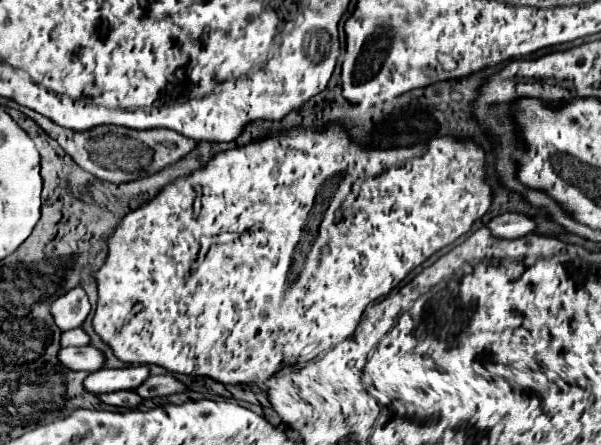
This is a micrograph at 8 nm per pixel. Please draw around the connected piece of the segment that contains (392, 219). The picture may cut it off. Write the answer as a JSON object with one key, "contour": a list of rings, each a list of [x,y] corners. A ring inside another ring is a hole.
{"contour":[[[330,122],[322,130],[296,126],[288,132],[266,136],[258,140],[258,144],[250,144],[248,150],[246,146],[242,146],[230,152],[218,152],[218,156],[214,156],[214,160],[206,164],[206,168],[200,168],[190,176],[182,176],[166,184],[166,188],[162,188],[162,192],[158,192],[154,200],[148,200],[144,204],[146,208],[142,206],[142,210],[138,208],[126,214],[122,218],[122,224],[118,224],[118,228],[110,234],[106,260],[102,268],[98,268],[98,272],[94,274],[98,284],[98,308],[92,318],[92,328],[102,338],[102,342],[106,342],[112,348],[114,356],[128,366],[156,364],[172,374],[208,376],[220,384],[234,384],[234,386],[266,382],[284,366],[308,362],[316,358],[320,352],[326,352],[338,342],[352,336],[356,326],[360,324],[360,316],[364,314],[370,302],[388,296],[416,266],[426,262],[440,248],[450,246],[454,240],[470,232],[472,224],[488,212],[490,204],[492,204],[492,186],[486,180],[486,154],[484,154],[484,148],[476,144],[472,138],[440,136],[440,138],[432,138],[426,144],[396,146],[390,150],[380,150],[366,144],[354,144],[354,140],[346,136],[346,126],[340,122]],[[202,236],[208,238],[210,248],[204,254],[202,264],[198,264],[194,274],[190,274],[190,264],[196,260],[200,252]],[[310,344],[318,344],[318,348],[310,350],[308,348]]]}

